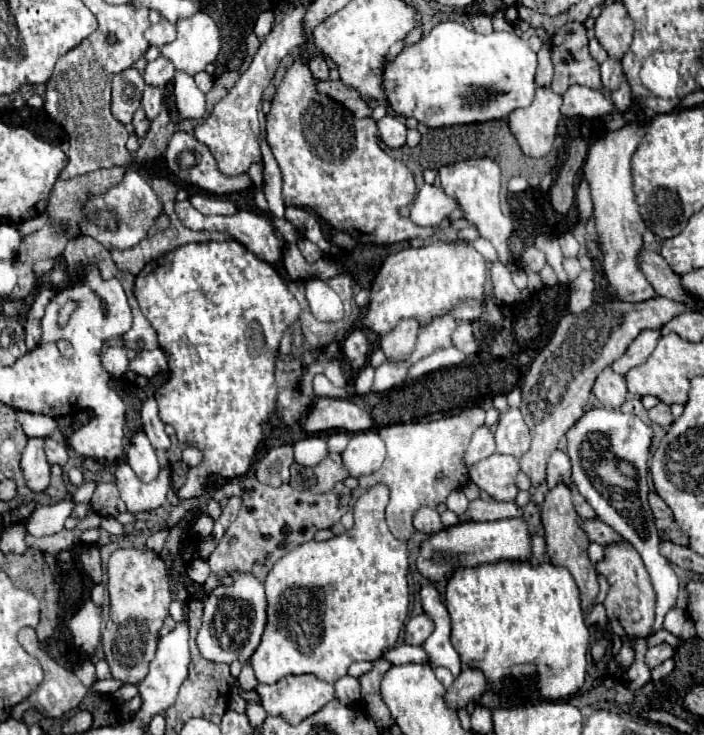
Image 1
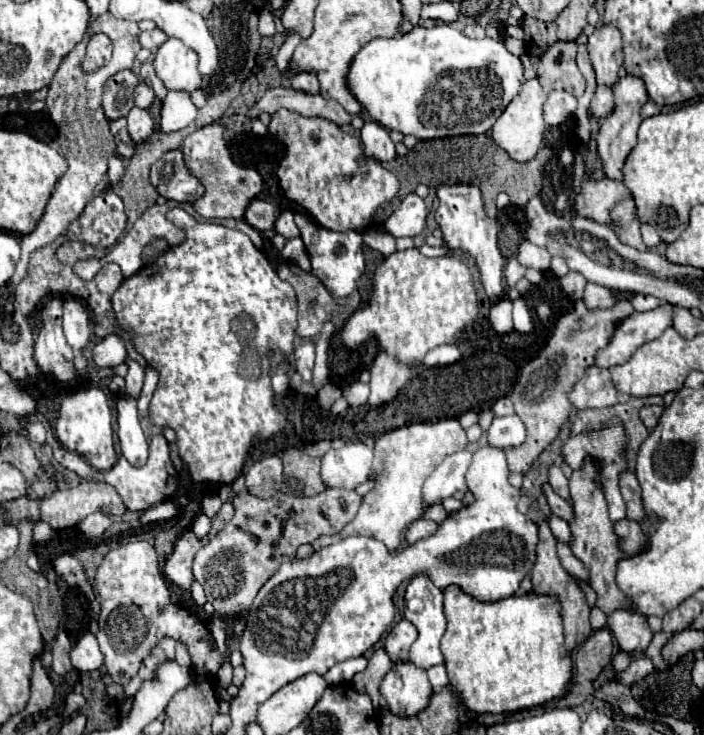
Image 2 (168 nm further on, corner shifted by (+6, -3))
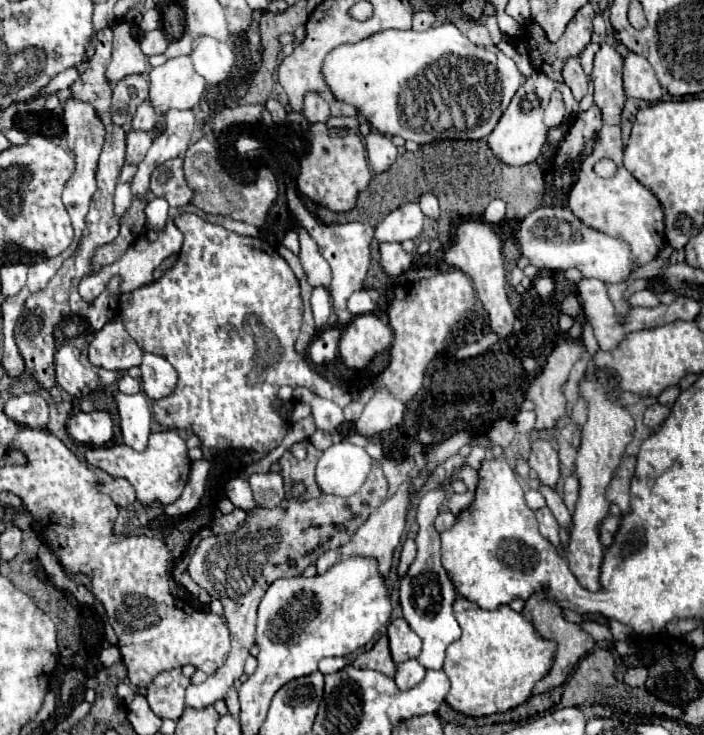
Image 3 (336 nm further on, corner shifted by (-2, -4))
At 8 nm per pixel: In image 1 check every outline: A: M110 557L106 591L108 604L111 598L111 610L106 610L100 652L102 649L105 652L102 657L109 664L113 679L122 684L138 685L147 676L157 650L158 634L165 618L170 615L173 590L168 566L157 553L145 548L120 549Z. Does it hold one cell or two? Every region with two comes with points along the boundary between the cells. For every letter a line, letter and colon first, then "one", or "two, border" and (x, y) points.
A: one

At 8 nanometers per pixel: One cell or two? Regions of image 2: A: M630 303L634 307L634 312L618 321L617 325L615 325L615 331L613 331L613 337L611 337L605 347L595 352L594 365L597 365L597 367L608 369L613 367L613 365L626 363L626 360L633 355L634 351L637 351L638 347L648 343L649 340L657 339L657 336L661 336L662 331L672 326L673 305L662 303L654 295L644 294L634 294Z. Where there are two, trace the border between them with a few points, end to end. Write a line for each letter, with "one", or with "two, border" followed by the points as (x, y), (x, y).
A: two, border (662, 303), (649, 310), (634, 310)

